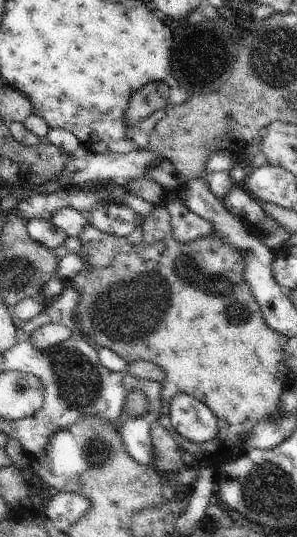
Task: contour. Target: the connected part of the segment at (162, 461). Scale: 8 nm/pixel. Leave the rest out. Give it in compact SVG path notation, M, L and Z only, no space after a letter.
M158 421L152 423L150 438L157 462L152 465L153 468L162 473L174 473L185 466L182 462L182 451L173 439L172 432L168 432Z

